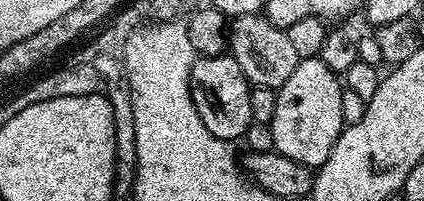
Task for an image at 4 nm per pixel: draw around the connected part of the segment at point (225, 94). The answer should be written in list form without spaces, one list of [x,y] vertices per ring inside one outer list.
[[[230,54],[201,56],[192,63],[192,101],[198,110],[198,118],[206,122],[206,130],[229,142],[243,137],[250,125],[250,94],[252,88],[242,74],[242,66]]]

